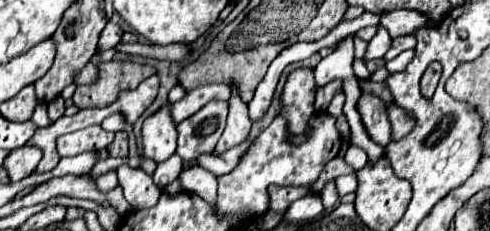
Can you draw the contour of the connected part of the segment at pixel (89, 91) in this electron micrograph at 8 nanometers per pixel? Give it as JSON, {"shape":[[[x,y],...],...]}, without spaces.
{"shape":[[[135,62],[99,64],[99,80],[91,86],[77,86],[73,102],[77,108],[105,108],[125,90],[135,90],[145,78],[143,66]]]}

